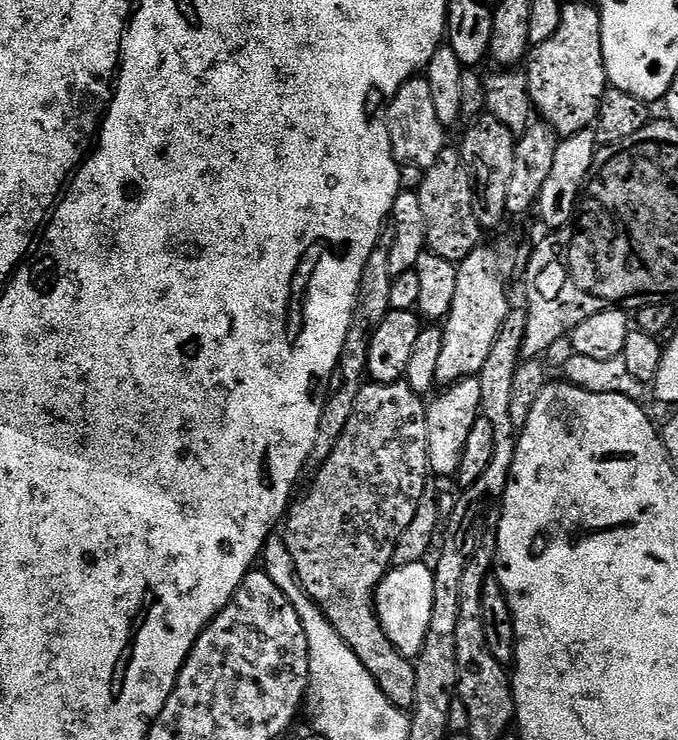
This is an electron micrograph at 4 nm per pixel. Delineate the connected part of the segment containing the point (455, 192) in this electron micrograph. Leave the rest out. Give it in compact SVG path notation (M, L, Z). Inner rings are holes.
M445 146L442 154L438 154L438 162L424 169L419 193L422 218L426 218L427 251L438 254L438 258L446 258L451 264L459 265L460 261L482 244L482 229L472 205L472 174L460 157L459 147Z

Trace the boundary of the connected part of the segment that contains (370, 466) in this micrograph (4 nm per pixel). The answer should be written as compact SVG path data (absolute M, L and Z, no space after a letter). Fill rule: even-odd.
M403 379L393 384L365 383L354 398L354 411L350 413L350 422L346 422L346 430L342 430L342 438L338 438L338 446L334 446L324 465L315 469L312 489L301 500L293 499L282 524L284 548L296 567L295 579L324 611L330 626L338 630L338 638L354 650L358 662L366 666L382 694L401 710L411 710L414 706L416 666L386 638L386 630L382 630L376 617L376 588L393 567L394 546L398 546L398 538L402 538L406 526L414 522L414 514L429 487L427 421L425 397L414 394Z

